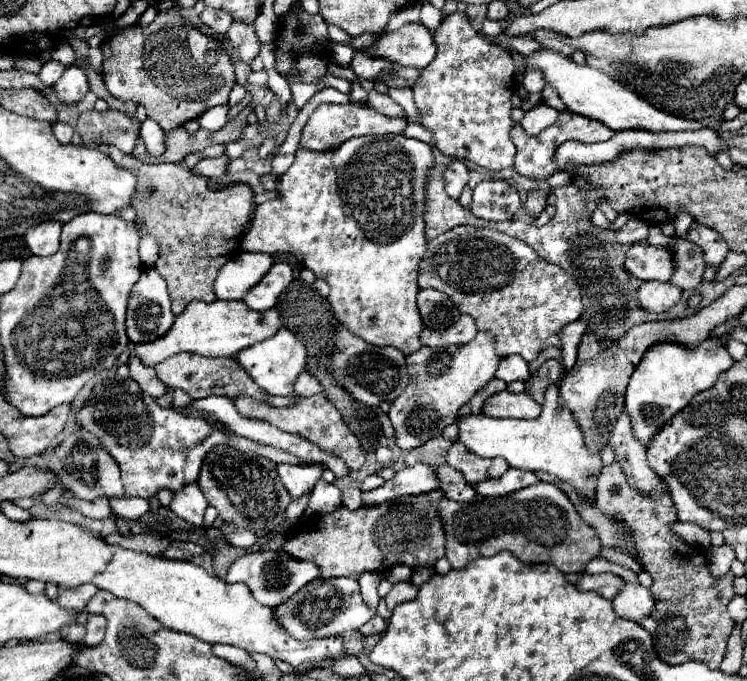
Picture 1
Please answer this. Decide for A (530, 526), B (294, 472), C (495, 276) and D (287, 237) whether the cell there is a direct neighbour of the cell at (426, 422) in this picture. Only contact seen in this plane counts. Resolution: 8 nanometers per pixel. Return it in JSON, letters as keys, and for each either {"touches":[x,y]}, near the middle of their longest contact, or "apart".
{"A":"apart","B":"apart","C":{"touches":[493,342]},"D":{"touches":[415,350]}}

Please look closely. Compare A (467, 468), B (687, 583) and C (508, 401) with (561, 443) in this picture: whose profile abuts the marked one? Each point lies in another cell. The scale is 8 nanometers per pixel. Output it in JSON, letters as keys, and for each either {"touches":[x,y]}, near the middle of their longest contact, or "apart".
{"A":{"touches":[483,456]},"B":{"touches":[595,488]},"C":{"touches":[513,417]}}

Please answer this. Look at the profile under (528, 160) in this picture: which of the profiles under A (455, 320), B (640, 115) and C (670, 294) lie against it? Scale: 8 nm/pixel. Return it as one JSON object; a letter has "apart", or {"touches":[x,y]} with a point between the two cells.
{"A":"apart","B":{"touches":[591,118]},"C":"apart"}

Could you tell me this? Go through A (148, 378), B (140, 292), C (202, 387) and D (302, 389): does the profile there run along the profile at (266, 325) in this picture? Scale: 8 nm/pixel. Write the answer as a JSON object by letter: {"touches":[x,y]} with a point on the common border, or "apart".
{"A":{"touches":[142,361]},"B":{"touches":[157,338]},"C":{"touches":[193,353]},"D":"apart"}

